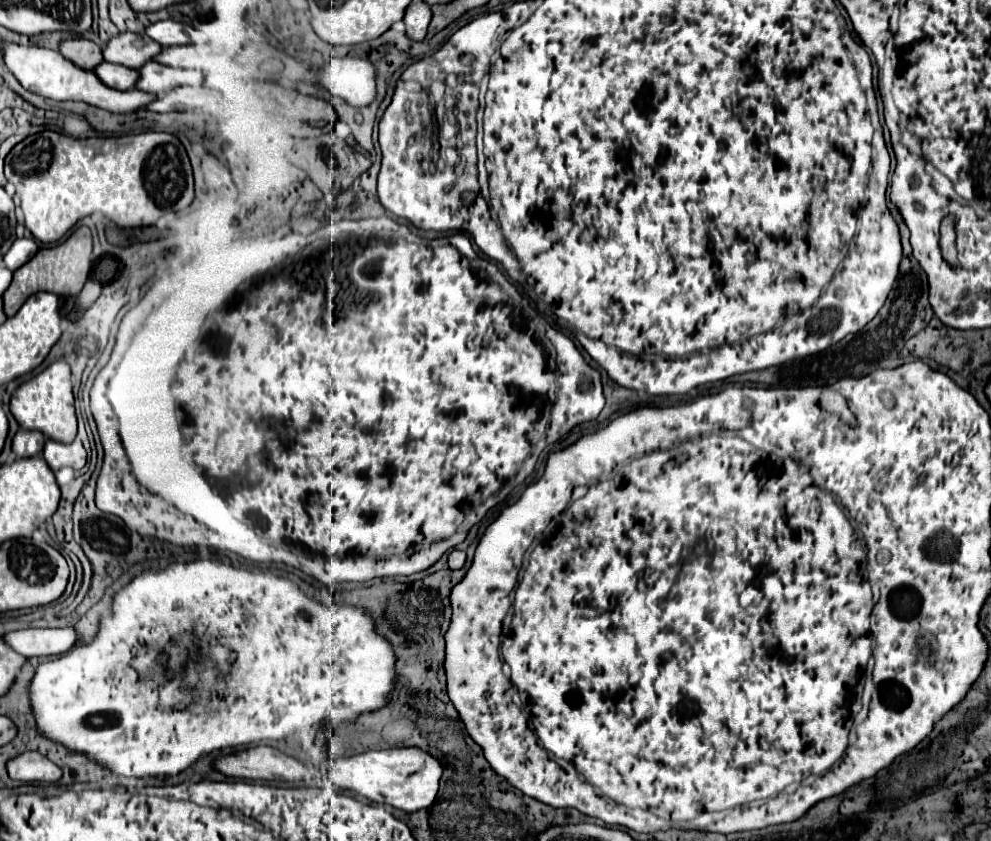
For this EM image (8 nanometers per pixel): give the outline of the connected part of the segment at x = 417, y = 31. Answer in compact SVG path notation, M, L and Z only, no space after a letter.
M415 1L407 7L405 17L403 17L405 25L407 25L407 37L413 41L423 41L427 35L427 27L431 21L431 9L427 3L423 1Z

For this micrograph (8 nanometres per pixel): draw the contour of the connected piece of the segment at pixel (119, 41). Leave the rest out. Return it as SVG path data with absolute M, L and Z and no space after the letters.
M117 33L107 41L101 53L103 59L109 63L125 65L129 69L139 69L139 65L143 65L143 61L151 61L151 57L159 53L159 49L161 45L155 45L155 41L151 41L145 35Z

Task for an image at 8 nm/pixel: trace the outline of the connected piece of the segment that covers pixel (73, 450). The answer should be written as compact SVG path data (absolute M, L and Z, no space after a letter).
M49 439L45 443L43 457L53 471L59 471L61 467L81 469L87 463L87 451L85 451L81 439L75 439L73 443L59 443L59 441Z

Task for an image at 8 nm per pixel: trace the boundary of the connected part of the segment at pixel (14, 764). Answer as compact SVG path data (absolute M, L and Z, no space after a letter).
M23 753L7 763L9 777L23 783L57 783L61 769L39 753Z

